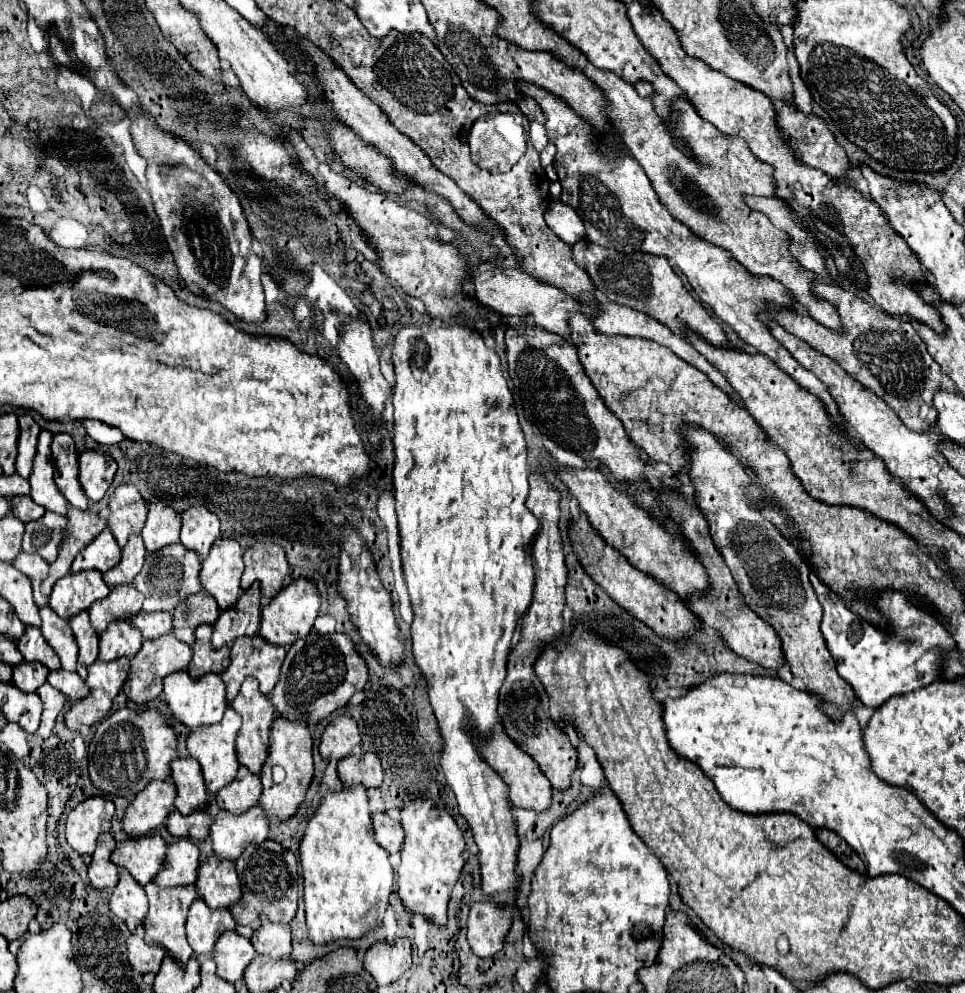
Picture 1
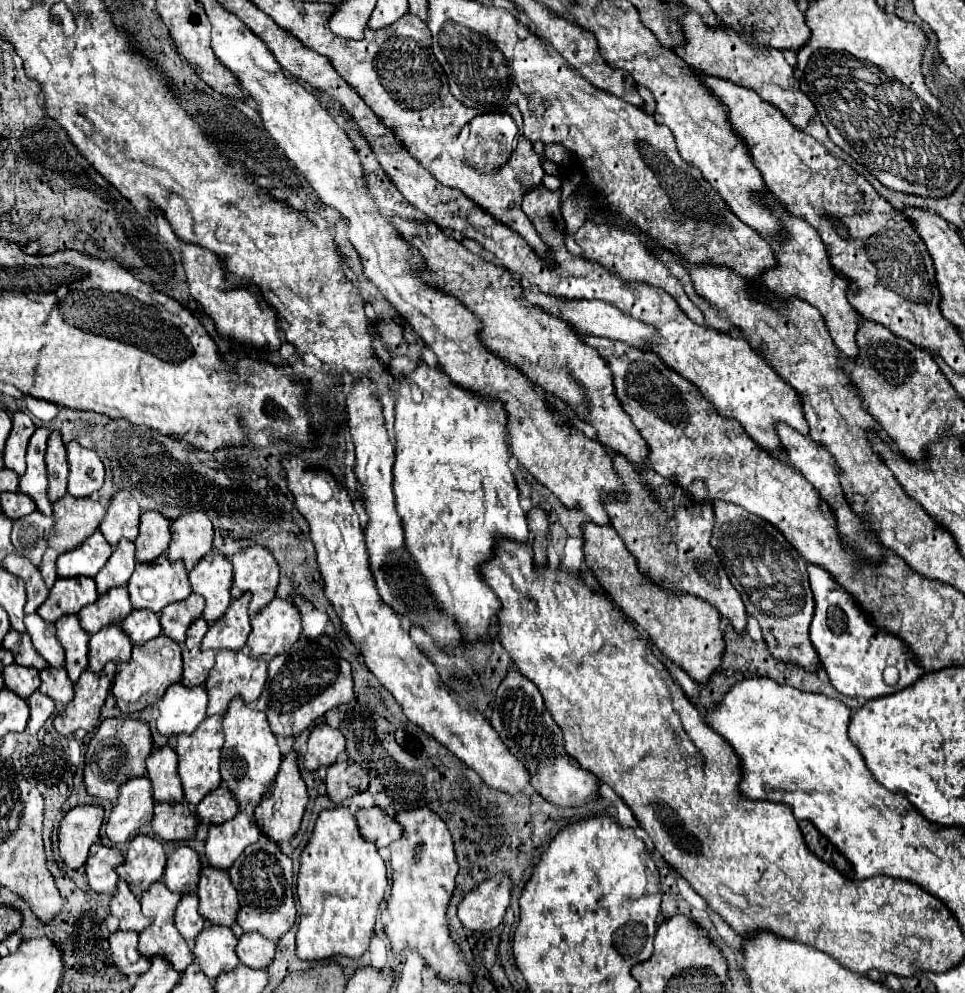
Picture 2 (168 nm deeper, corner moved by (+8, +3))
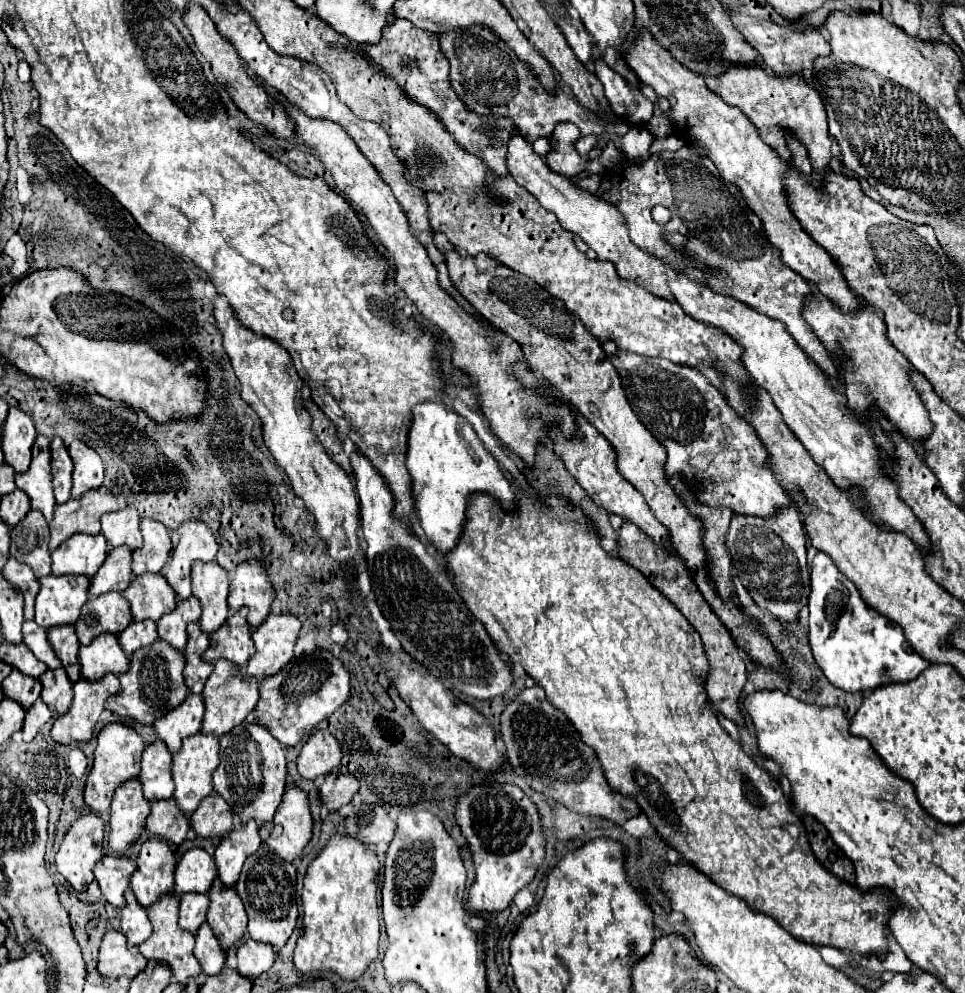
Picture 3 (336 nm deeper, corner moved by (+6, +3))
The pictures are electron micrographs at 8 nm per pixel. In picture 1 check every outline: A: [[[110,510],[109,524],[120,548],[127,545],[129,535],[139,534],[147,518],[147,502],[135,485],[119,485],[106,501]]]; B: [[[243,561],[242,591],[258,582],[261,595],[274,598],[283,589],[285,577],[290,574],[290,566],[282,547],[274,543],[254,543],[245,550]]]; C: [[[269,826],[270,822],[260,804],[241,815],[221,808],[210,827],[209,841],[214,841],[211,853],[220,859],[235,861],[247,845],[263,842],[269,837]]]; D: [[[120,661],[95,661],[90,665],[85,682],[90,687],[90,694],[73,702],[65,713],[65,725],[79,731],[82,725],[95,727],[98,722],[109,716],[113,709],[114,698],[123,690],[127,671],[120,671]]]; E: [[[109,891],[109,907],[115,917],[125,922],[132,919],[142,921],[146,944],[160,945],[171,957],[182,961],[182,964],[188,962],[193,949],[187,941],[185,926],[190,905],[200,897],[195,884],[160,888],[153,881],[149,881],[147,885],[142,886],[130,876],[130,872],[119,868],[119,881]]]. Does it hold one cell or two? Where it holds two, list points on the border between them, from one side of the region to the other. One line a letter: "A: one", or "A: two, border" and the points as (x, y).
A: one
B: one
C: one
D: one
E: two, border (144, 886), (143, 890), (147, 896), (148, 908), (143, 916), (143, 921)

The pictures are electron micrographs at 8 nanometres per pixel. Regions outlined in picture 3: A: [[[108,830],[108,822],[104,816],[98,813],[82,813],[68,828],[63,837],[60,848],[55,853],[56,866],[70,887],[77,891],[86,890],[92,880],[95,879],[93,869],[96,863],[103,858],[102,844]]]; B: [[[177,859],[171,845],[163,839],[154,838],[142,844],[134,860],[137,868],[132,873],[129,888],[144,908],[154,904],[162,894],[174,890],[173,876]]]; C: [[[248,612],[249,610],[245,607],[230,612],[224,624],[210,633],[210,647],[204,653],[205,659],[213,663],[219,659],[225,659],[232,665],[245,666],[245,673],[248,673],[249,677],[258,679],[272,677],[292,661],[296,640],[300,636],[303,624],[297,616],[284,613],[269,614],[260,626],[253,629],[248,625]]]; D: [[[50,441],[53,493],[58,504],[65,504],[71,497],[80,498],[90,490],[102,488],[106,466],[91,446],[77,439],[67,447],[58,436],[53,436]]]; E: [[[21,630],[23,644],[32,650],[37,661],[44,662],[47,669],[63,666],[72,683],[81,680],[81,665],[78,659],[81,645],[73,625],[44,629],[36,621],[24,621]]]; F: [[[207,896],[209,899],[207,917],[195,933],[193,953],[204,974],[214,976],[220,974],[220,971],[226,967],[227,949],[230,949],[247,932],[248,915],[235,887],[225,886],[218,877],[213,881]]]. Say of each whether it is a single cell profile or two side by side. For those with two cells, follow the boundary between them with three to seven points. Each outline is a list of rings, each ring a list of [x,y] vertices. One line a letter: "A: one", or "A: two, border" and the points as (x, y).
A: one
B: one
C: two, border (253, 629), (250, 637), (253, 642), (254, 652), (249, 657), (245, 666)
D: two, border (67, 447), (72, 460), (71, 496)
E: two, border (47, 629), (48, 643), (62, 665)
F: two, border (205, 922), (213, 931), (215, 938), (226, 949)

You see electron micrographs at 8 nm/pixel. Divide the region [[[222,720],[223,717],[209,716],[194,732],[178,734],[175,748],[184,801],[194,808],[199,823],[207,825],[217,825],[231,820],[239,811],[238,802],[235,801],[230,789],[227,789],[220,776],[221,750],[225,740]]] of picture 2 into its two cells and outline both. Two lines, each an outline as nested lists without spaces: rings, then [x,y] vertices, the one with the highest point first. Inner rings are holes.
[[[209,716],[194,732],[177,735],[175,751],[178,759],[178,776],[184,791],[184,801],[192,808],[195,808],[206,794],[223,783],[219,770],[221,750],[225,740],[222,720],[223,717]]]
[[[221,783],[195,806],[194,811],[199,823],[217,825],[234,818],[239,811],[235,801],[225,783]]]

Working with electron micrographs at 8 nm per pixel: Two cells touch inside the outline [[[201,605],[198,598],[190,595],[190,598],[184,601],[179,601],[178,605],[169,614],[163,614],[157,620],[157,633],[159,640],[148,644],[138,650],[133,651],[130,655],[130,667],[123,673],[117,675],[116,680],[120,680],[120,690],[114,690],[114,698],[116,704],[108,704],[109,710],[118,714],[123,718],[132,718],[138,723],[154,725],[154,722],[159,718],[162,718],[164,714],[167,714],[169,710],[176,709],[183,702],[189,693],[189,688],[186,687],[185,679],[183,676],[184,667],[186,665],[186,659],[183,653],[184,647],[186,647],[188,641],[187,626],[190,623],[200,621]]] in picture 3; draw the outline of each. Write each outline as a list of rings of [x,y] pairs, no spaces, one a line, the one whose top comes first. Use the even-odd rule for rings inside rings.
[[[190,595],[190,598],[179,601],[178,605],[169,614],[163,614],[157,620],[157,633],[159,639],[177,650],[183,651],[188,641],[187,626],[190,623],[200,621],[201,605],[198,598]]]
[[[162,639],[156,640],[130,655],[130,667],[117,675],[120,680],[120,690],[114,690],[116,704],[108,704],[109,710],[123,718],[132,718],[138,723],[154,725],[154,722],[176,709],[189,693],[183,676],[186,659],[183,651],[169,646]]]

